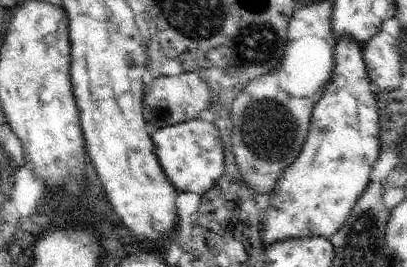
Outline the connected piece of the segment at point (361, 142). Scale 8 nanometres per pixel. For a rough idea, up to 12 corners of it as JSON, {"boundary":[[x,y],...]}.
{"boundary":[[363,47],[330,83],[266,209],[266,248],[329,240],[371,183],[382,107]]}

